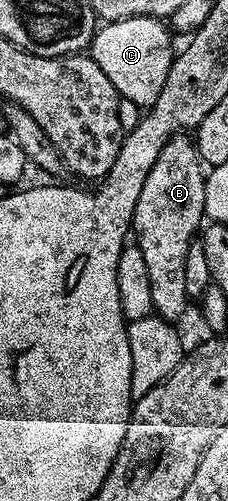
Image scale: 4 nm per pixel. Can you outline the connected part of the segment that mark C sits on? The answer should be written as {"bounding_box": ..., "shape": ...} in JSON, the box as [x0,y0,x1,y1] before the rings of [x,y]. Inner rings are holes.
{"bounding_box":[89,18,173,108],"shape":[[[126,18],[100,25],[91,40],[89,56],[113,80],[120,98],[133,100],[141,108],[152,106],[161,96],[165,76],[169,76],[173,49],[170,29],[158,18]]]}

